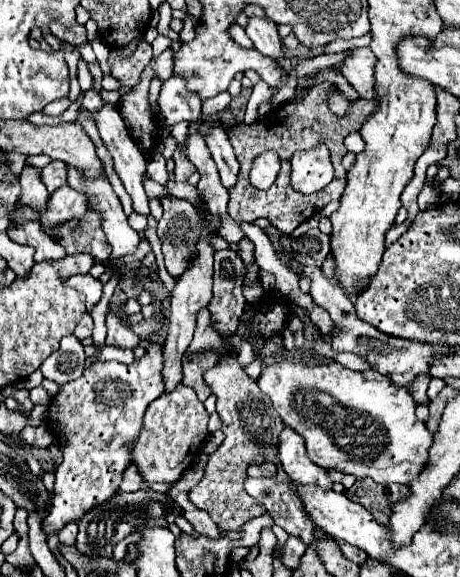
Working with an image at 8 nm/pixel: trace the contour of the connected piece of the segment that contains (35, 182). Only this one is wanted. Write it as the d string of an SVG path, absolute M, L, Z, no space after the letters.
M25 162L25 168L21 172L19 182L21 182L21 202L31 206L33 210L37 210L39 214L43 214L47 208L49 194L47 194L47 188L43 188L39 174L41 174L39 168Z

